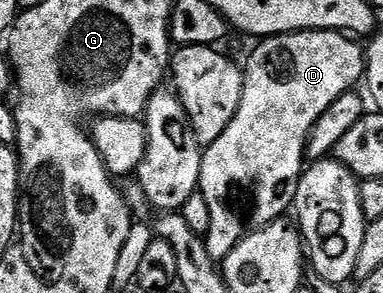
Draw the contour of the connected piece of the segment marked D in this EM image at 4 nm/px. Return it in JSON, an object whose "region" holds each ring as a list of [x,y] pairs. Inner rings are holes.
{"region":[[[288,32],[284,36],[269,36],[261,39],[257,43],[260,45],[249,54],[248,65],[243,65],[242,68],[244,85],[242,86],[242,98],[238,102],[238,110],[234,114],[234,118],[230,118],[230,126],[226,126],[226,130],[222,130],[222,134],[218,134],[216,141],[203,149],[204,157],[202,158],[198,190],[206,198],[206,206],[210,209],[210,230],[206,241],[210,258],[215,262],[225,260],[230,254],[230,250],[234,250],[234,246],[238,246],[238,242],[242,242],[242,238],[246,238],[249,232],[255,232],[257,228],[273,224],[275,220],[281,219],[285,215],[284,211],[287,208],[289,211],[295,205],[296,187],[306,167],[304,150],[308,145],[308,135],[314,122],[318,122],[318,118],[322,118],[322,114],[326,114],[326,110],[330,110],[330,102],[338,102],[338,98],[342,98],[342,94],[353,91],[357,87],[356,83],[359,80],[361,83],[365,79],[366,52],[361,45],[359,48],[355,43],[359,44],[351,35],[343,32]]]}

